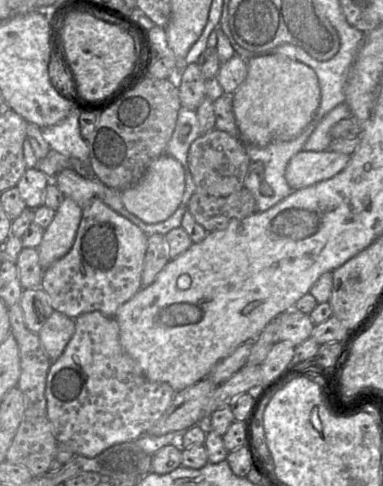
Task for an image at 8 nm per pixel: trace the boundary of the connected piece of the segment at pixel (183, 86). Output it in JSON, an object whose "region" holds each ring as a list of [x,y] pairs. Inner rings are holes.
{"region":[[[197,63],[185,65],[176,75],[181,106],[196,110],[206,97],[206,81]]]}

